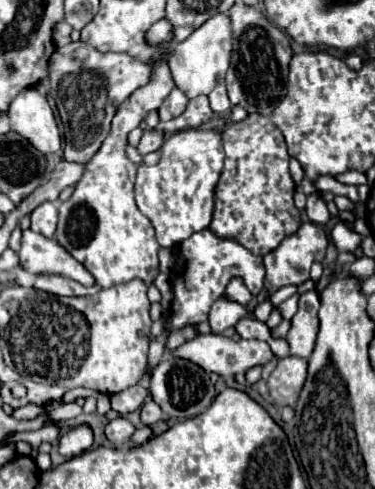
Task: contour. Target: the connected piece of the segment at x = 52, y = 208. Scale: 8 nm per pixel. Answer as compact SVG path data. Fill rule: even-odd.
M51 201L41 203L31 213L31 231L41 233L45 237L53 237L55 227L57 227L57 205Z

